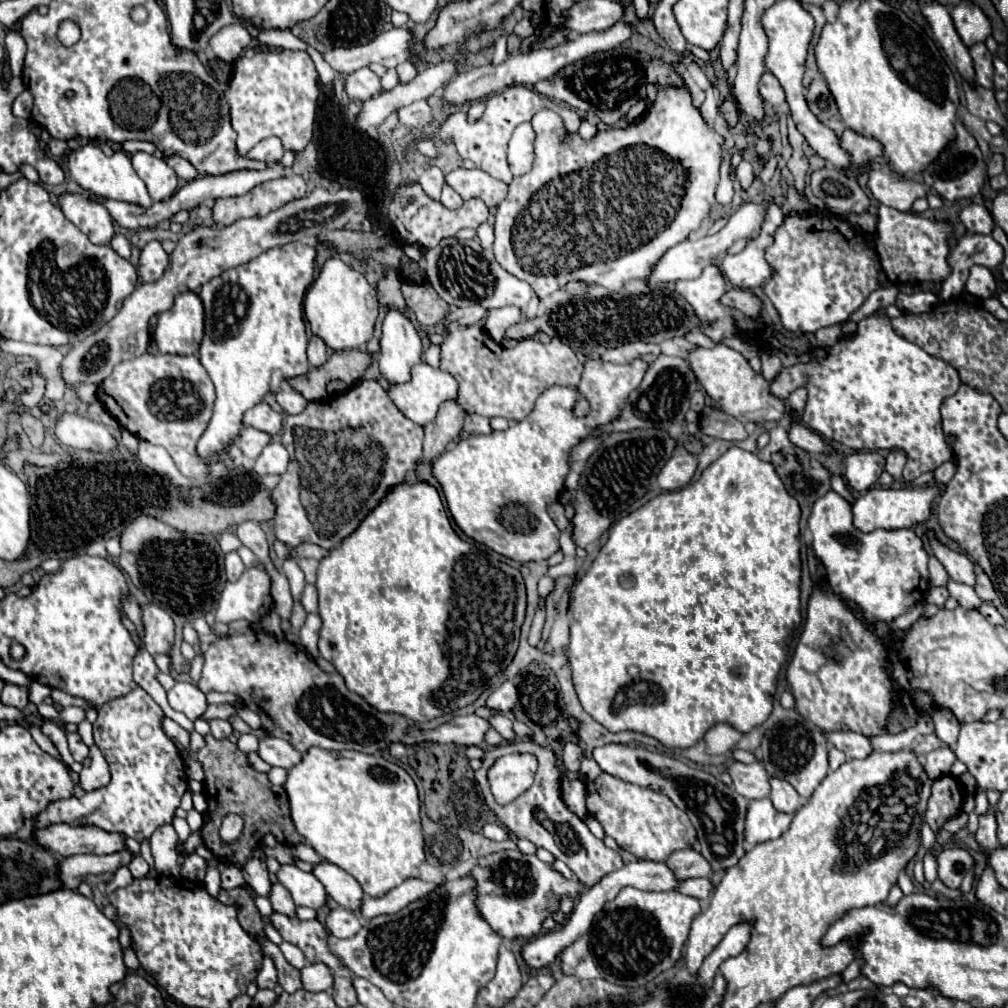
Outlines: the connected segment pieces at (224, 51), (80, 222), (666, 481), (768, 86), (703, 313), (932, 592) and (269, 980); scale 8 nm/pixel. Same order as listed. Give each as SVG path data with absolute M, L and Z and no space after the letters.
M229 24L229 26L223 26L213 38L211 38L211 48L215 52L217 58L221 60L227 60L227 62L235 62L241 52L245 50L245 46L249 46L251 42L251 34L247 32L245 26L241 24Z
M61 194L59 204L67 220L71 220L93 244L111 244L111 238L115 236L113 220L107 208L103 204L93 202L91 198L79 196L79 194Z
M679 452L675 456L669 458L669 462L661 468L657 482L659 488L663 490L679 490L683 486L687 486L695 474L697 468L697 458L689 452Z
M767 72L761 80L761 96L765 102L769 102L773 106L779 106L785 102L785 92L783 92L779 80L771 72Z
M707 266L695 280L679 280L677 292L695 308L695 316L703 322L701 332L709 338L719 342L721 338L739 334L729 308L719 304L719 296L725 292L725 282L717 266Z
M944 586L931 587L928 590L926 601L928 601L928 603L930 604L935 604L939 607L943 607L948 597L949 597L949 592L946 587Z
M269 956L263 958L263 966L261 966L255 982L257 982L259 990L263 990L263 988L273 990L277 986L277 968L275 968L275 964L273 964L273 960Z

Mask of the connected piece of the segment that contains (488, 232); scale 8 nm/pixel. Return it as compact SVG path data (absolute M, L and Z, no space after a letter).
M481 224L481 226L477 228L477 236L481 238L481 246L489 250L491 244L493 244L493 228L491 228L489 224Z

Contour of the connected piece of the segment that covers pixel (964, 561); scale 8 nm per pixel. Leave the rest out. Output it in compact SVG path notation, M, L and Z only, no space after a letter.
M927 532L931 546L933 546L933 554L937 556L937 560L945 566L947 574L951 580L967 584L967 586L975 586L975 572L973 572L973 562L969 560L969 556L961 554L961 552L953 552L949 550L945 544L935 540L933 532Z

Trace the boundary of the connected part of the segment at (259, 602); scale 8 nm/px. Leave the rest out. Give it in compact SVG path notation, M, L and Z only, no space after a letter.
M263 566L249 568L237 582L229 582L221 594L221 600L215 608L215 620L223 624L231 624L235 620L249 620L259 622L271 610L271 580Z

